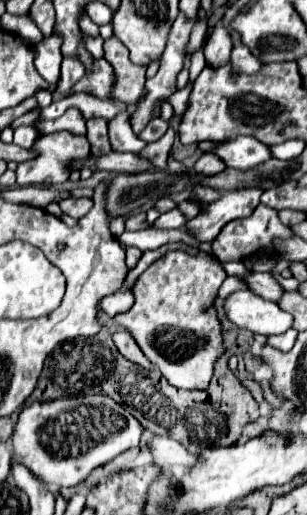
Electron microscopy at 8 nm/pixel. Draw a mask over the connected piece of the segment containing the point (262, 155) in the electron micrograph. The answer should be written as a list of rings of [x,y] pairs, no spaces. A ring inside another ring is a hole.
[[[242,136],[230,142],[222,142],[214,154],[218,154],[228,168],[238,168],[238,170],[250,170],[262,162],[272,160],[270,146],[256,142],[256,138]]]

